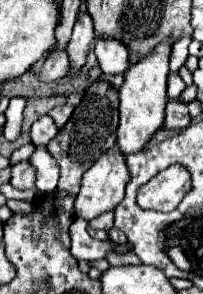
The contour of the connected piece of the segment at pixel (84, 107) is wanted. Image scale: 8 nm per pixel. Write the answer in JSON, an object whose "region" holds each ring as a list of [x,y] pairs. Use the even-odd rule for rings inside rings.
{"region":[[[99,78],[85,90],[85,96],[83,96],[81,104],[75,108],[69,122],[47,144],[47,150],[51,152],[51,156],[57,160],[59,168],[61,168],[61,178],[59,178],[57,190],[77,196],[79,186],[81,186],[81,176],[85,174],[85,170],[89,170],[93,166],[93,162],[97,162],[107,150],[111,150],[115,146],[117,124],[119,124],[117,88],[113,88],[107,80]]]}

